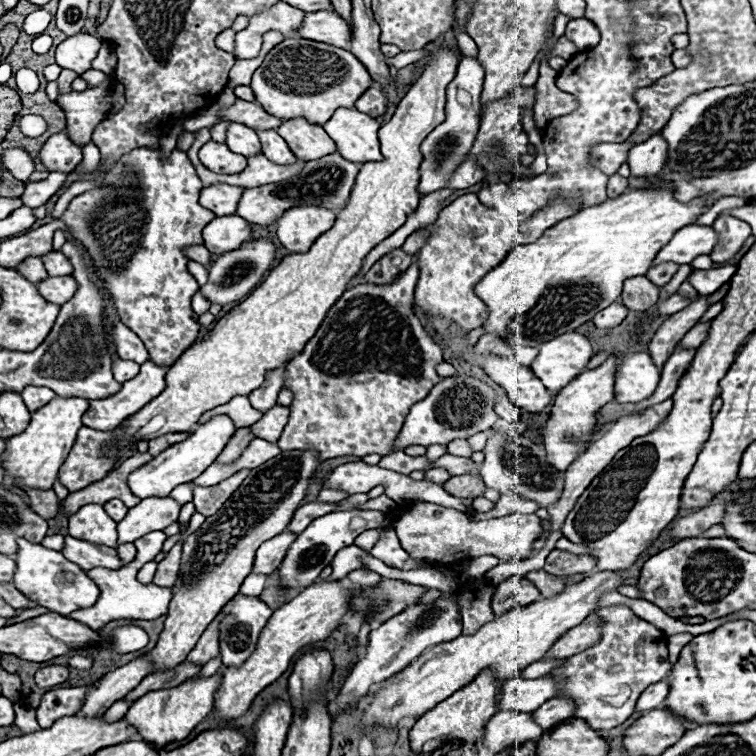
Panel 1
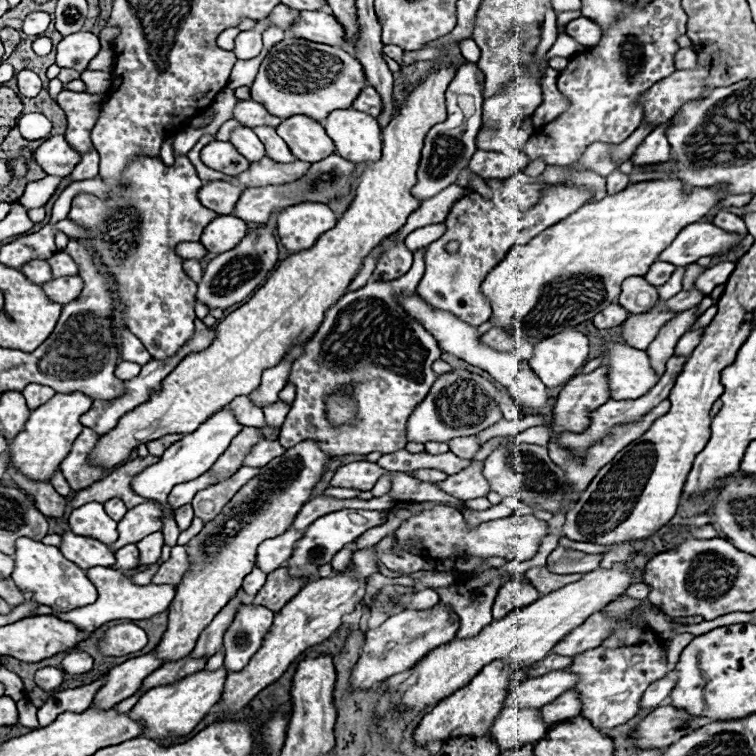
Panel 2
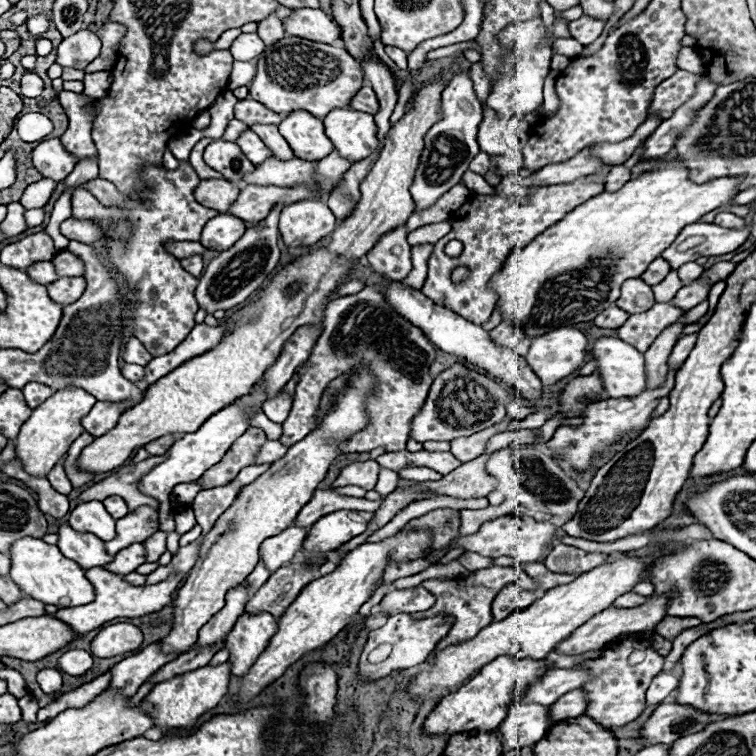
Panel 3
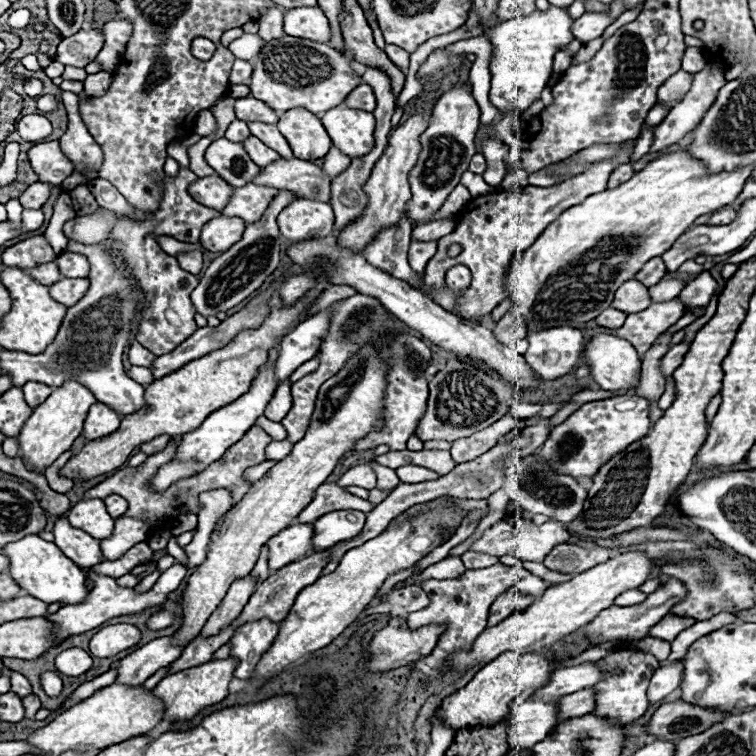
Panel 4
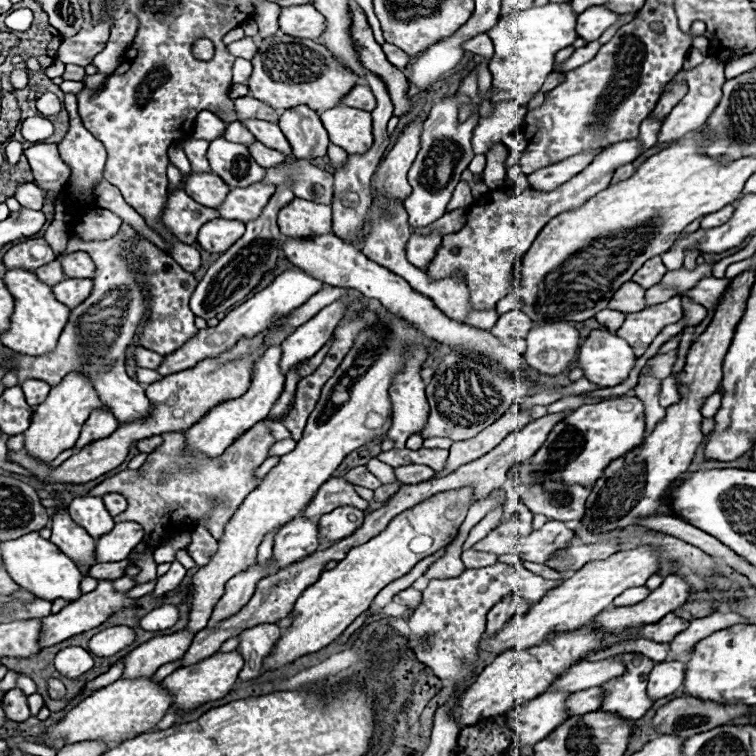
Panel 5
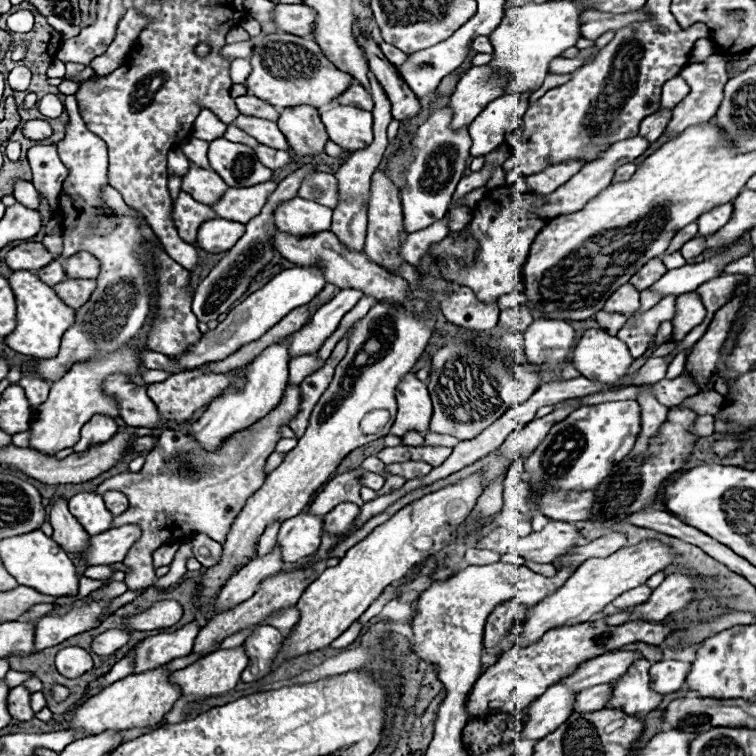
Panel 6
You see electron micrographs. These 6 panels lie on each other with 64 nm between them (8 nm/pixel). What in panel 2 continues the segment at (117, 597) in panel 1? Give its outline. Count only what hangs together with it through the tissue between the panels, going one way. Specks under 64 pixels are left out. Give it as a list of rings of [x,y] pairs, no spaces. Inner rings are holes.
[[[154,532],[152,536],[146,536],[144,540],[140,540],[140,542],[136,544],[138,550],[140,550],[140,564],[138,564],[138,566],[158,562],[162,544],[164,544],[164,536],[162,536],[162,532]],[[96,566],[94,570],[88,572],[88,578],[94,582],[94,586],[98,590],[98,600],[94,604],[90,604],[90,606],[64,612],[64,614],[60,614],[60,618],[76,624],[78,628],[94,632],[94,630],[98,630],[102,624],[106,624],[110,620],[118,620],[118,618],[148,620],[152,616],[158,616],[158,614],[166,612],[170,602],[172,602],[172,598],[174,598],[174,586],[170,586],[170,584],[146,584],[146,586],[138,586],[132,580],[132,576],[136,572],[138,572],[138,568],[122,572],[122,570],[114,570],[114,568]]]

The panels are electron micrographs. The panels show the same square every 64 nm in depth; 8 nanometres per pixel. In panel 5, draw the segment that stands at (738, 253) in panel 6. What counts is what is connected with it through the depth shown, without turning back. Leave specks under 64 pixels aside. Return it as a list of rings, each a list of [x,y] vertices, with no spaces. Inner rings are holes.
[[[700,264],[694,270],[672,270],[672,272],[666,272],[660,284],[674,286],[674,288],[678,288],[678,292],[686,292],[704,276],[712,276],[712,264]]]

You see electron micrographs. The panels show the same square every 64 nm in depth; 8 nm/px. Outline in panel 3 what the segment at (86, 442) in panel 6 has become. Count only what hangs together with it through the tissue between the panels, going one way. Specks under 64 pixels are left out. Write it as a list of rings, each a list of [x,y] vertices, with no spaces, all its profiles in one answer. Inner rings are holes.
[[[96,402],[92,410],[82,418],[82,426],[92,434],[92,436],[104,436],[112,428],[116,428],[118,418],[122,412],[126,412],[134,402]]]

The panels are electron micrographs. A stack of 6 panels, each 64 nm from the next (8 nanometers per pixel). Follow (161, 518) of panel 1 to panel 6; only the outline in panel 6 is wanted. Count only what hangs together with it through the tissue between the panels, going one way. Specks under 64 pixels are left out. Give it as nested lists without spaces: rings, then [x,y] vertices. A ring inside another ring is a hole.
[[[134,524],[110,528],[90,538],[90,548],[84,552],[84,560],[90,566],[122,562],[128,548],[132,548],[132,544],[136,544],[138,538],[140,538],[140,528],[136,528]]]

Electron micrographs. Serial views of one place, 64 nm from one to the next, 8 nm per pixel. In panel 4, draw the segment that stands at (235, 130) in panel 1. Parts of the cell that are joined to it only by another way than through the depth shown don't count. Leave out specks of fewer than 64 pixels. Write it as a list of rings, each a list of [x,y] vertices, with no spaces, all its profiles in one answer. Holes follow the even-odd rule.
[[[248,136],[248,138],[244,140],[244,148],[246,148],[246,152],[252,156],[252,160],[254,160],[256,164],[260,164],[260,168],[264,168],[264,166],[270,164],[272,160],[278,160],[278,158],[280,158],[272,148],[268,148],[266,144],[262,144],[256,136]]]

